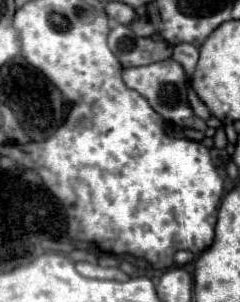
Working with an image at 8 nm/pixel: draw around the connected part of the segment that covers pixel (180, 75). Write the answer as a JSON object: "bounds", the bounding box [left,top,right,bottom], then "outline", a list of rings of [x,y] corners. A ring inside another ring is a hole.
{"bounds":[123,59,207,131],"outline":[[[167,59],[167,61],[157,61],[157,63],[151,63],[151,65],[143,65],[143,67],[123,69],[123,83],[129,89],[135,89],[141,97],[145,97],[149,101],[149,105],[165,121],[171,121],[171,123],[175,123],[179,127],[195,127],[199,131],[207,129],[203,119],[195,117],[195,113],[193,113],[193,109],[189,105],[187,87],[185,87],[185,71],[183,71],[183,67],[177,61]]]}

